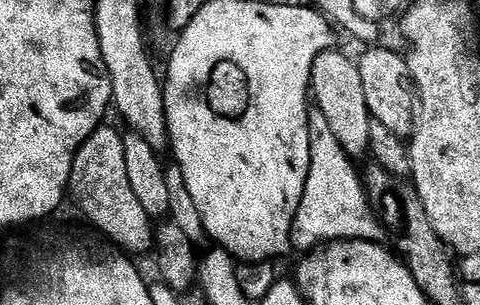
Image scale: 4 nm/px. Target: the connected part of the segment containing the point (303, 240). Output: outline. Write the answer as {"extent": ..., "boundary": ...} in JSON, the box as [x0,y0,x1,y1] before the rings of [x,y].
{"extent":[291,107,384,251],"boundary":[[[316,107],[310,109],[308,139],[308,183],[304,183],[304,195],[292,223],[291,246],[295,250],[314,251],[332,241],[381,242],[384,230],[366,197],[363,174],[354,166],[357,164],[346,154],[344,147],[340,147],[336,134],[330,130],[324,115],[320,115]]]}

